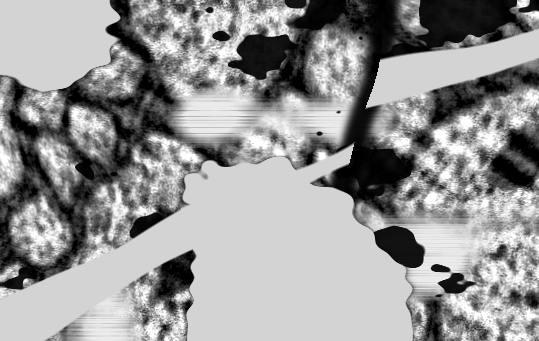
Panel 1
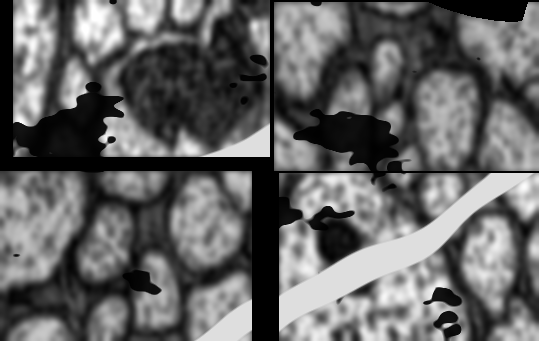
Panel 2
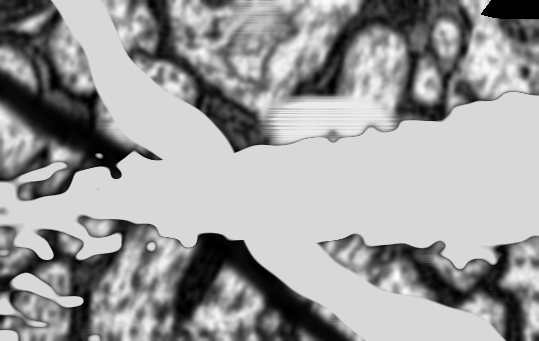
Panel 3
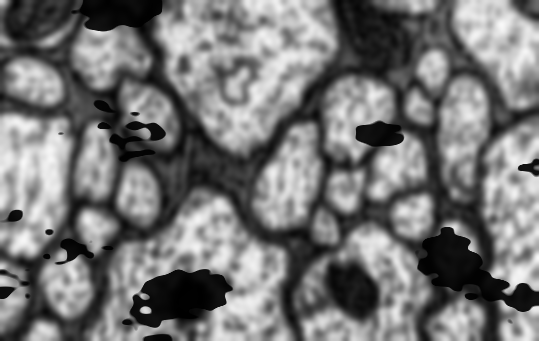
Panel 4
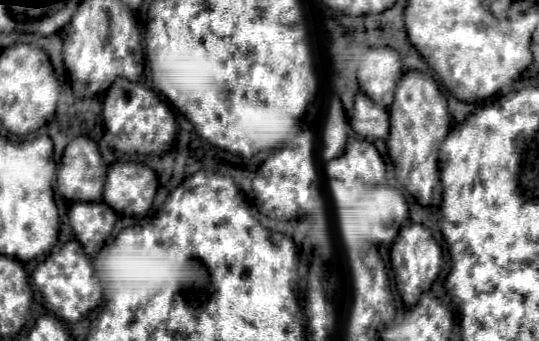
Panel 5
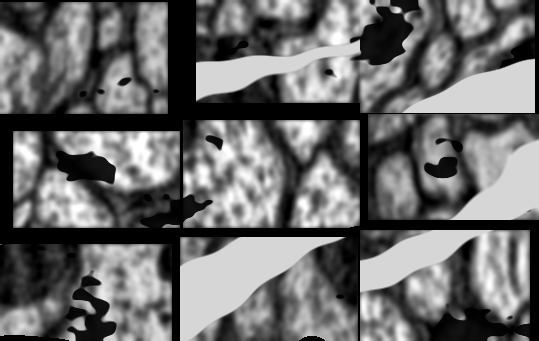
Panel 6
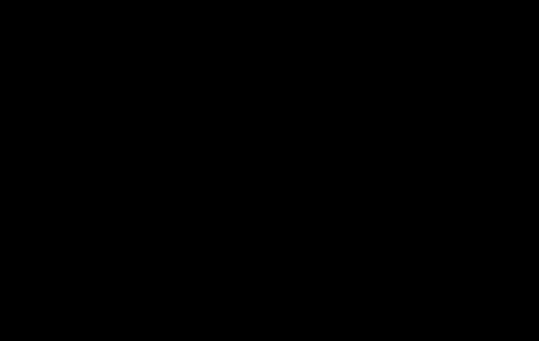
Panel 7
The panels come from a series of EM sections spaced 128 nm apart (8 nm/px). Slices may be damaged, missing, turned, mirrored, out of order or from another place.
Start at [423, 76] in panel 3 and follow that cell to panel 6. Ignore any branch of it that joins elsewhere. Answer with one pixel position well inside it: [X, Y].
[110, 28]

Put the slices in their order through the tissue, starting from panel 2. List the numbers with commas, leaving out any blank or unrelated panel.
2, 6, 1, 5, 4, 3

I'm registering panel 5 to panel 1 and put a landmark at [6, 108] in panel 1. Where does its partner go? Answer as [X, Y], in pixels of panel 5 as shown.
[46, 184]

